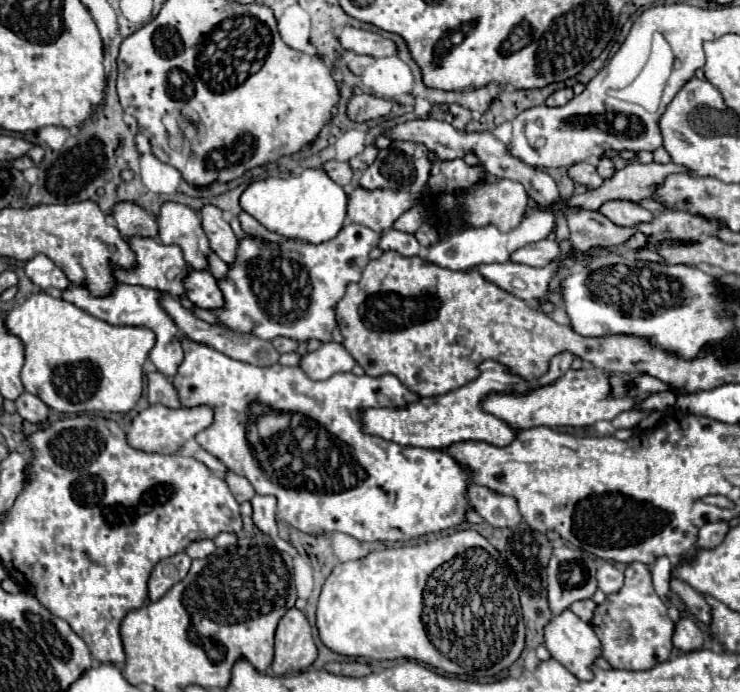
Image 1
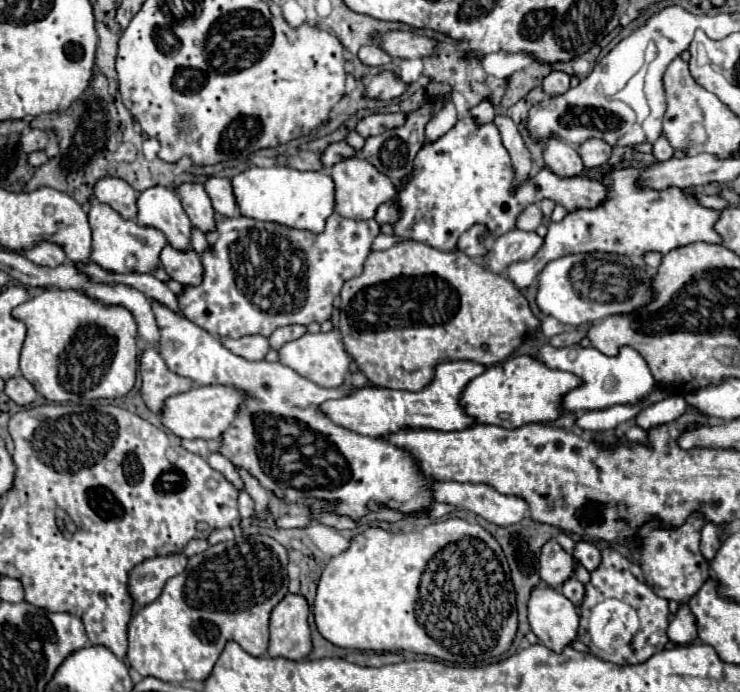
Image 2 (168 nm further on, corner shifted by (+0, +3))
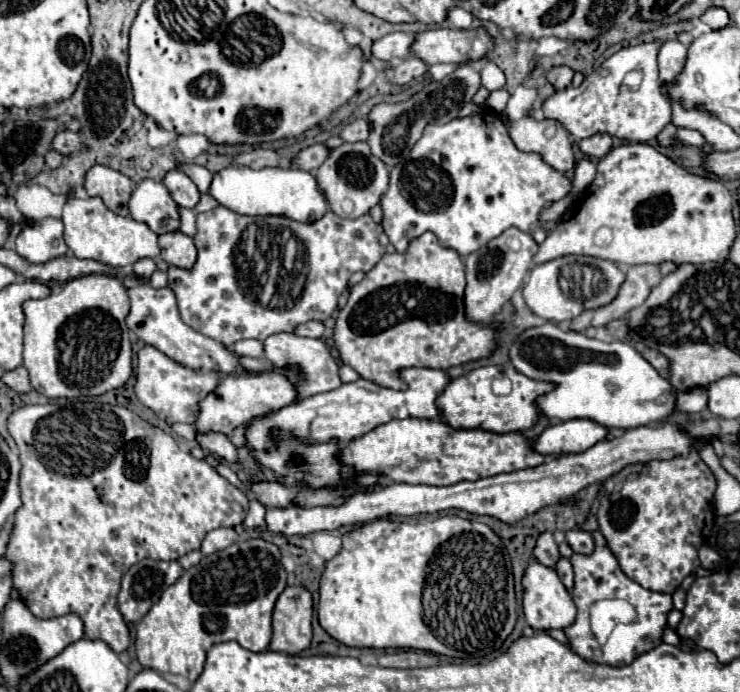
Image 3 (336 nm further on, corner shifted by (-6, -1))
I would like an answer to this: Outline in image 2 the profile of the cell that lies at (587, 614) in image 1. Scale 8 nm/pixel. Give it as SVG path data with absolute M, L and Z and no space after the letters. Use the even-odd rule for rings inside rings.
M571 576L569 580L563 582L561 592L563 592L575 606L579 606L579 604L581 604L581 598L583 598L583 594L585 594L585 588L583 588L583 584L581 584L575 576Z

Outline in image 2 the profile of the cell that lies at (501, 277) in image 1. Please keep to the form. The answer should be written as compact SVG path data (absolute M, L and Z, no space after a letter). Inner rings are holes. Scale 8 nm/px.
M611 168L603 176L603 186L607 188L607 200L595 208L579 208L569 212L561 222L549 224L545 242L539 252L525 260L509 266L507 276L517 288L527 288L537 278L537 270L551 262L553 258L561 258L565 254L579 252L613 252L623 256L643 256L647 252L667 254L675 248L687 246L691 242L709 242L721 244L721 236L715 232L715 222L721 212L701 206L699 198L693 194L685 194L681 188L665 188L653 190L647 186L637 186L643 168Z

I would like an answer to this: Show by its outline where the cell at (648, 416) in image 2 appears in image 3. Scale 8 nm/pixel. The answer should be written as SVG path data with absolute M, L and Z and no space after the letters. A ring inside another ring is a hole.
M693 388L689 392L679 392L675 410L685 414L697 414L707 406L707 390L705 388Z

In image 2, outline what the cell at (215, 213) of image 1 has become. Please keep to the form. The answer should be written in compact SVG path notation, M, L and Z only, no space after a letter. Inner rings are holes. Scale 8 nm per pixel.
M181 184L175 190L181 198L181 204L191 220L193 226L197 226L199 230L213 230L213 222L215 222L215 210L211 206L211 200L207 196L207 192L203 190L201 184Z

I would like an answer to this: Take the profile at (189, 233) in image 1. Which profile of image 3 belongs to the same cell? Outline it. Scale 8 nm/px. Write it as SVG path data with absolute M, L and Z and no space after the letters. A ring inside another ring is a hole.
M155 180L139 182L131 194L129 210L137 222L145 222L155 234L179 232L181 226L179 206L171 198L163 182Z

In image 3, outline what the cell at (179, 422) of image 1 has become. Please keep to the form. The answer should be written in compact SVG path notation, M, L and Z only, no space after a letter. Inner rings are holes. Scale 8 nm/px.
M239 374L239 376L225 376L219 386L207 394L201 402L199 402L199 412L197 412L197 420L193 424L193 428L199 434L207 434L207 432L221 432L221 434L231 434L231 430L235 430L237 426L263 416L271 410L279 410L285 408L289 404L295 402L295 388L293 384L283 376L283 374Z

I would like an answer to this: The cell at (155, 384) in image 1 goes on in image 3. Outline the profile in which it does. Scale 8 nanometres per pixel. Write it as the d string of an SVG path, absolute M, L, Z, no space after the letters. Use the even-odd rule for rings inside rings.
M145 346L137 354L137 380L135 380L135 394L139 402L147 408L151 408L161 420L165 420L169 426L175 422L193 424L197 414L197 404L203 400L209 392L215 390L219 384L219 374L215 372L195 372L191 368L185 368L177 362L173 362L163 352L155 350L153 346Z

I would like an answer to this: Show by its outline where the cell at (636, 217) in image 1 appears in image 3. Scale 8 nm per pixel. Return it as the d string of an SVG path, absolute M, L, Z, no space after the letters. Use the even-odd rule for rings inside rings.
M481 110L473 116L455 118L447 124L431 124L407 156L403 168L399 164L391 170L389 190L381 198L381 208L383 230L397 252L405 252L411 240L429 230L439 238L439 242L443 242L443 246L467 256L511 226L529 232L529 228L537 224L539 212L547 202L557 202L571 194L571 180L553 166L547 166L539 154L521 152L511 142L509 132L499 118L501 116L497 114ZM435 168L439 168L449 178L449 182L435 182Z

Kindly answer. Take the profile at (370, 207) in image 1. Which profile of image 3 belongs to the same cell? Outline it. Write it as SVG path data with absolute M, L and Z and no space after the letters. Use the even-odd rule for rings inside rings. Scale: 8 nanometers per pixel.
M355 142L355 144L343 144L331 152L331 156L325 160L325 164L317 170L317 182L319 188L325 192L329 208L341 216L341 218L361 218L363 214L369 214L373 206L377 206L387 192L389 172L385 164L375 158L367 146L367 142Z

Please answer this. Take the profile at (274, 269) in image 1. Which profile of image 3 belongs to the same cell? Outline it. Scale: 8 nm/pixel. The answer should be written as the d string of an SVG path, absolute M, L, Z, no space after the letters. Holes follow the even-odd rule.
M217 206L211 212L197 214L197 234L193 242L197 246L195 266L191 270L169 266L169 288L177 296L181 320L225 346L233 346L245 338L263 342L263 338L271 334L293 332L309 320L325 322L335 312L351 274L369 272L383 256L377 240L377 224L369 214L349 220L339 218L331 210L317 222L301 224L281 216L241 216L225 206ZM291 238L297 240L297 246L287 246ZM261 276L267 276L265 282L261 282Z

